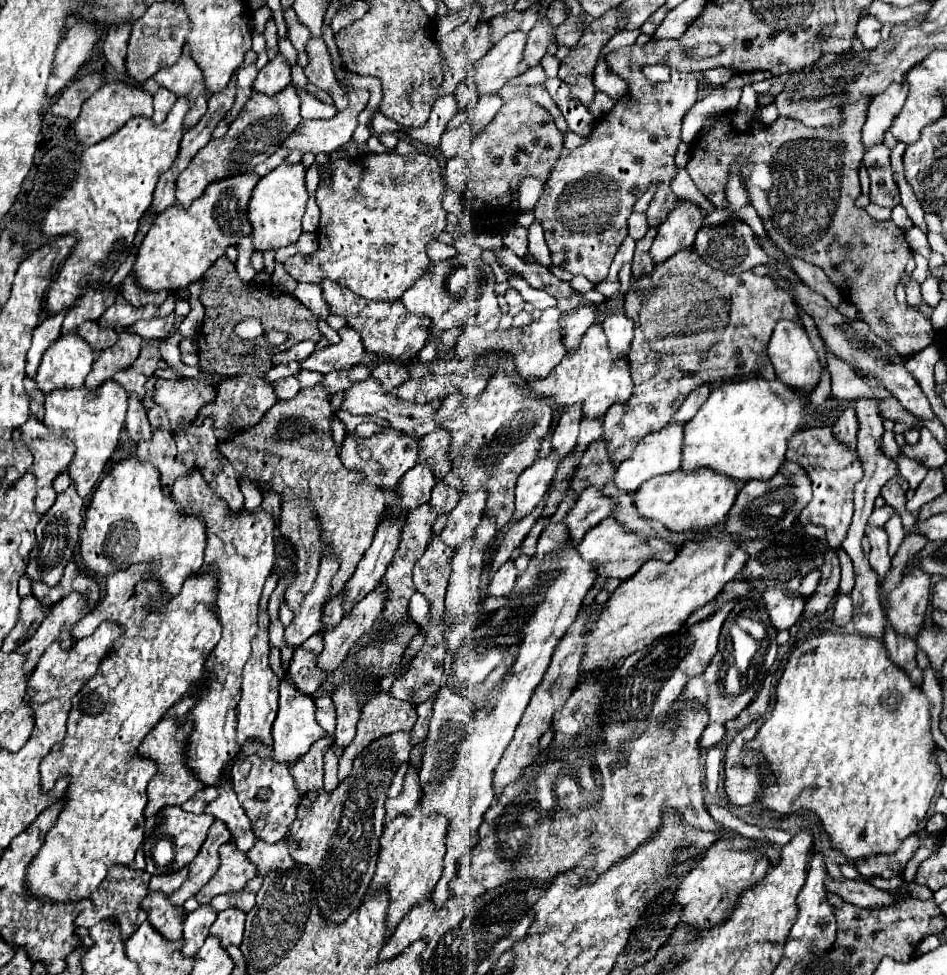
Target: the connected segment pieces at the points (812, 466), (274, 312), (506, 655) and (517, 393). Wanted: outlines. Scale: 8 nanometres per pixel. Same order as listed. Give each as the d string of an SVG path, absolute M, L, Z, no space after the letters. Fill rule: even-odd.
M811 427L799 429L787 447L787 461L799 463L813 485L813 499L801 511L799 523L807 525L823 525L827 529L827 541L831 547L841 547L843 535L847 535L847 527L853 517L853 487L863 477L863 467L859 463L857 453L849 451L847 445L839 443L829 427Z
M219 257L203 275L203 287L199 301L205 307L205 319L197 335L199 345L199 369L211 371L215 377L231 379L235 375L263 375L271 367L270 350L265 336L261 335L249 342L243 341L233 333L233 327L243 321L245 317L257 317L265 331L277 329L289 335L289 341L281 347L281 351L287 351L289 347L311 339L319 341L319 329L317 329L317 317L303 307L293 295L275 291L273 285L255 285L245 295L245 283L237 277L235 265L227 261L227 257Z
M557 523L555 527L545 527L541 533L541 539L537 543L537 555L529 559L529 565L525 573L517 579L515 593L509 597L511 605L505 609L495 611L495 615L489 617L483 625L477 625L473 633L469 635L467 643L463 645L463 667L461 667L461 651L449 649L445 661L443 661L443 687L439 687L437 701L433 707L433 715L429 721L429 735L423 749L421 769L419 769L419 783L421 783L421 807L427 811L427 815L447 815L449 829L447 829L447 855L445 855L445 869L435 885L433 891L433 903L445 905L449 899L447 883L453 879L459 861L463 855L479 841L479 825L483 821L483 815L493 804L495 791L493 791L493 771L507 749L507 745L513 739L513 733L523 717L525 707L529 705L531 695L535 693L537 685L541 683L549 663L551 655L559 643L559 639L565 635L567 627L575 621L575 615L581 609L583 597L587 595L589 587L595 583L597 575L595 569L581 559L581 555L575 551L575 545L569 539L569 533L563 523ZM463 705L471 705L471 713L463 713Z
M495 373L487 387L483 389L483 393L479 393L475 399L467 401L467 403L459 403L455 407L455 401L449 401L437 409L437 417L435 421L439 423L441 429L445 429L451 437L451 447L449 447L449 463L451 463L451 471L455 471L461 479L461 493L463 491L477 491L483 489L489 495L487 507L485 507L485 515L495 517L495 527L497 531L501 531L513 517L513 497L515 497L515 483L517 477L531 467L531 463L535 463L541 441L545 439L549 425L551 425L551 407L545 403L545 399L535 397L529 393L527 387L519 387L513 383L513 377L507 373Z

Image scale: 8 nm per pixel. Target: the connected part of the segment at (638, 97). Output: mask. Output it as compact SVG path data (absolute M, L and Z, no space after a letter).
M649 41L643 47L631 45L611 51L607 55L607 63L611 65L611 69L629 83L629 93L615 103L615 107L605 115L605 119L599 119L595 123L589 143L585 143L575 151L563 151L559 155L547 183L543 185L543 193L535 205L535 219L545 229L545 239L553 257L553 265L573 275L585 275L593 283L599 283L607 277L609 265L621 241L627 237L627 219L633 213L633 205L651 187L653 181L657 181L659 187L647 211L649 225L659 227L663 219L667 219L671 209L675 209L683 201L671 191L671 179L675 179L675 167L677 167L673 159L677 145L681 141L681 119L697 101L697 77L695 73L671 69L669 83L651 85L643 74L643 67L663 61L665 61L663 41Z

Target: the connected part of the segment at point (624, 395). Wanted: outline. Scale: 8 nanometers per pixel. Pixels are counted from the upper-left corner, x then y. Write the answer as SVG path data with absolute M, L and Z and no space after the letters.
M593 325L585 333L579 349L575 353L565 355L563 363L559 363L559 367L555 367L551 375L547 375L543 381L531 379L531 383L535 395L551 397L557 405L565 409L579 403L583 417L603 417L611 405L627 403L633 389L633 381L629 377L629 363L625 359L619 361L611 359L607 339L599 325Z

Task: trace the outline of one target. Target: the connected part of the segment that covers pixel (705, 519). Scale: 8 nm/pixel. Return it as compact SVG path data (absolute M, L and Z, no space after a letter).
M679 469L675 473L659 475L643 483L643 487L639 487L639 491L635 493L633 503L639 515L661 521L669 531L687 533L717 527L717 523L725 519L731 505L735 503L735 497L737 497L737 485L733 479L727 479L725 475L713 471L685 473Z

